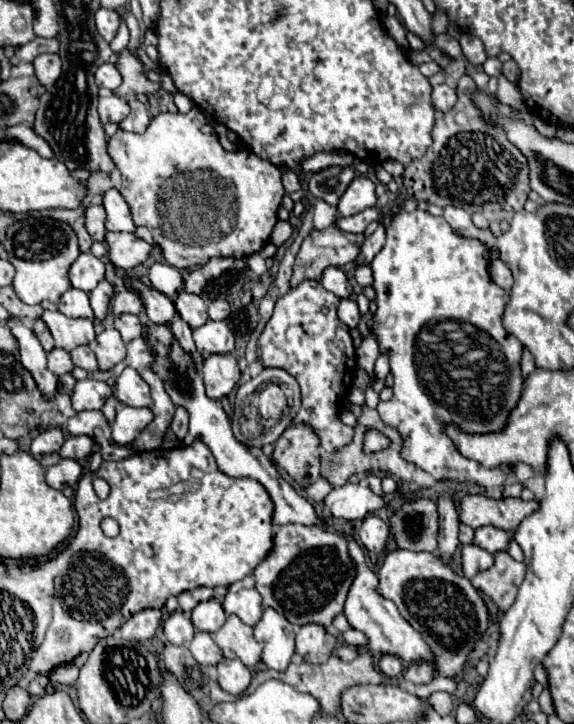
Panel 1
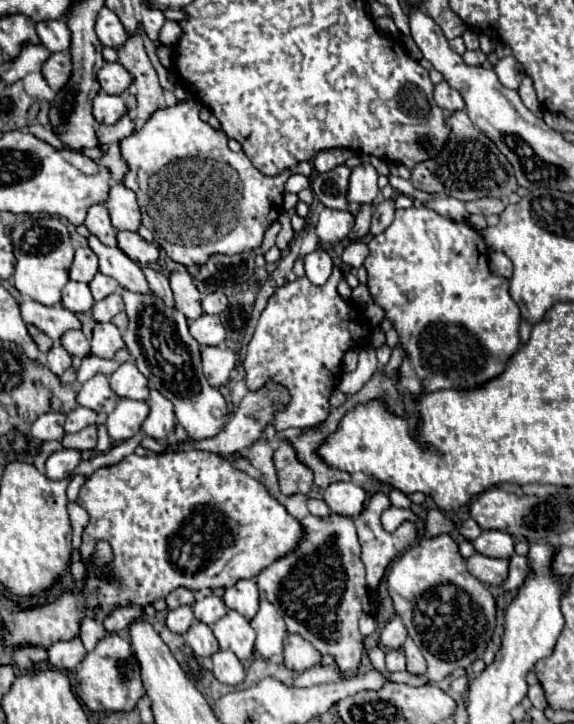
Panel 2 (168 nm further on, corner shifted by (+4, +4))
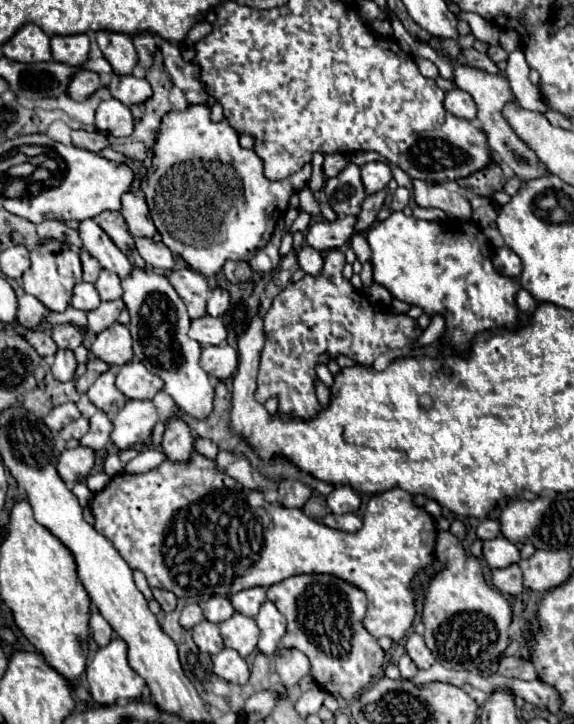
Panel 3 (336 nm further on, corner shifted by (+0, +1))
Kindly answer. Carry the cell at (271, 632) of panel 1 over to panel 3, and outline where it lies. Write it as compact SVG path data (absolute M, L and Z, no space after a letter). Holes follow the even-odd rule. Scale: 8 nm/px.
M266 601L260 607L260 613L256 615L256 623L260 627L260 639L258 639L258 649L266 655L274 655L278 651L280 639L286 633L286 619L284 615L276 609L274 603Z

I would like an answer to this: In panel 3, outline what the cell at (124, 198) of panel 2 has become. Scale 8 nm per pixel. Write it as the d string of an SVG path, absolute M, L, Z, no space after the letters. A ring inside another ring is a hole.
M124 193L122 195L122 215L128 223L128 231L132 237L154 237L156 227L152 223L152 217L148 215L148 205L142 197L134 193Z

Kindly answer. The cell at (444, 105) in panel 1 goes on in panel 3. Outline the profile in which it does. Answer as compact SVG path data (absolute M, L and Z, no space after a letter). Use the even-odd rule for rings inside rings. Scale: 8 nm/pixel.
M454 87L454 89L450 89L446 93L444 107L446 107L446 111L450 111L452 115L462 117L462 119L474 119L476 117L476 103L474 103L474 99L466 91L462 91L458 87Z

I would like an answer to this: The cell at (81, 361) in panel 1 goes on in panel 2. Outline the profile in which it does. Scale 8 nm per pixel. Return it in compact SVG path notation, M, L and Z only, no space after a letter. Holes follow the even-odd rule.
M68 330L64 336L62 336L62 346L68 350L70 356L78 356L78 358L84 358L90 354L90 342L88 338L82 334L82 330Z

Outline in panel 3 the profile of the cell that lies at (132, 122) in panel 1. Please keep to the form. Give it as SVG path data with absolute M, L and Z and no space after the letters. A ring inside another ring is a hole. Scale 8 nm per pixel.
M80 129L80 131L72 131L70 137L72 137L72 145L82 147L82 149L88 149L88 151L94 151L94 153L102 151L104 147L108 147L108 139L100 131Z

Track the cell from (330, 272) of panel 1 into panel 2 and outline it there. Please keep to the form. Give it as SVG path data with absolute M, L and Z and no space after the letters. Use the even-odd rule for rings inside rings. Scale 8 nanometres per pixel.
M314 250L310 254L304 256L304 268L306 268L306 276L312 284L326 284L328 276L332 274L332 258L328 256L326 250Z

